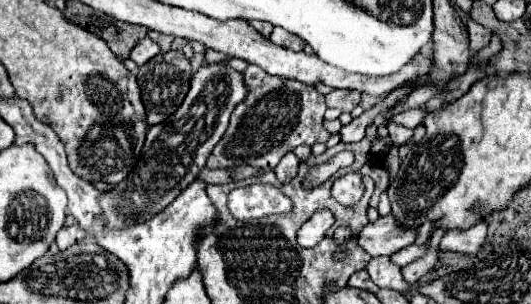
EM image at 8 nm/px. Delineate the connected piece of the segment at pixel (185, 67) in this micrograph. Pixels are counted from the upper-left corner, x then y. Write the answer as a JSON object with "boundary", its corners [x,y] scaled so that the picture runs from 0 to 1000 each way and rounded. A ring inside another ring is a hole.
{"boundary":[[[315,168],[299,174],[284,201],[277,201],[269,220],[262,220],[258,266],[266,280],[266,313],[269,313],[269,345],[277,359],[277,405],[296,411],[311,398],[348,326],[356,299],[356,266],[360,266],[363,227],[356,194],[341,168]]]}

